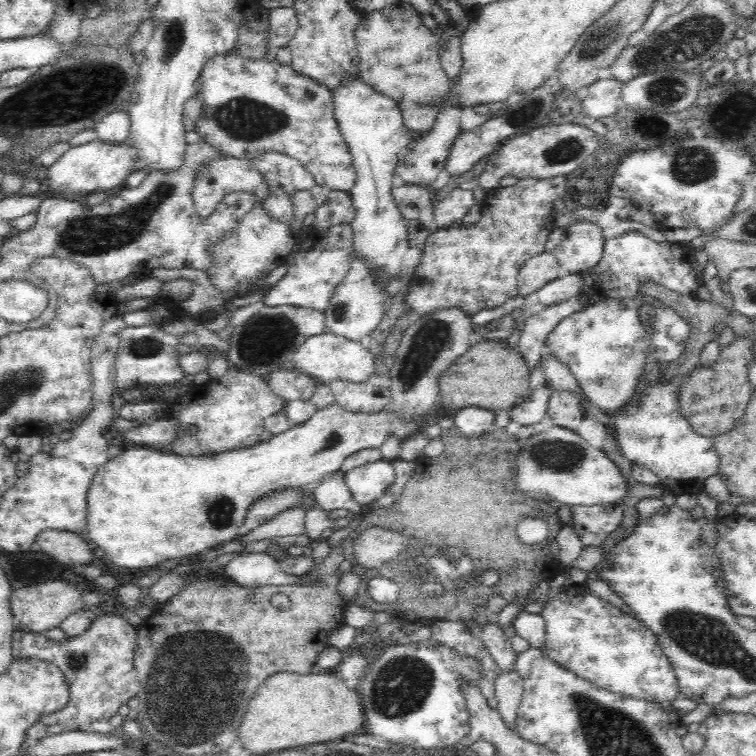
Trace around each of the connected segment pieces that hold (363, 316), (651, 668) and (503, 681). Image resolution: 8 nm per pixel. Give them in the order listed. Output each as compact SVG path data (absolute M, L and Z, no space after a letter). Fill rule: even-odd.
M353 254L353 262L349 269L348 277L341 286L338 286L336 293L330 300L330 307L325 311L324 333L332 333L336 336L343 336L346 340L360 341L364 336L372 334L384 316L385 296L378 289L378 281L374 277L376 271L368 269L364 261L356 259Z
M556 590L549 593L552 597L541 614L546 619L543 650L550 659L614 694L659 705L682 697L678 677L671 660L660 647L656 633L636 615L630 615L589 592L574 598L568 597L566 591L559 595Z
M515 666L501 671L495 682L495 693L498 699L497 711L503 722L514 730L516 711L523 694L522 677Z

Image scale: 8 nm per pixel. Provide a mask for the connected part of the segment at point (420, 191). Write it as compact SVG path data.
M404 184L391 188L393 201L400 211L400 214L408 220L416 220L423 208L432 206L432 187L414 186Z

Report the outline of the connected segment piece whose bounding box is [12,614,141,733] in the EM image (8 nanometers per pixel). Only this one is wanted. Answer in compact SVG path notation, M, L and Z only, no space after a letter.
M99 614L90 628L78 636L52 641L45 633L35 633L16 627L12 636L13 660L36 659L54 663L64 673L69 699L64 708L40 715L44 726L58 725L64 732L92 733L92 724L109 722L124 706L141 692L139 676L134 666L137 627L124 616Z

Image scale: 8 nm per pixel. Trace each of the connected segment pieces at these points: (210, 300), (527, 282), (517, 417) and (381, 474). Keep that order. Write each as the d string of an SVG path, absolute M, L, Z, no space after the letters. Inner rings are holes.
M156 268L152 270L150 275L152 278L158 278L164 283L172 280L188 280L194 284L192 296L180 303L178 309L184 314L197 317L200 313L205 313L210 308L216 308L224 297L237 296L238 292L218 292L208 281L206 272L195 270L194 268L178 268L167 270L164 268Z
M553 253L533 257L519 270L517 282L519 285L518 296L524 301L529 294L538 293L550 282L558 279L562 272L559 261Z
M546 380L537 387L528 394L528 398L524 402L520 402L520 404L511 408L511 420L522 426L538 424L544 420L544 416L548 412L550 398L555 391Z
M382 460L354 468L343 476L350 486L352 498L360 506L375 505L375 501L394 481L394 469L390 460Z

